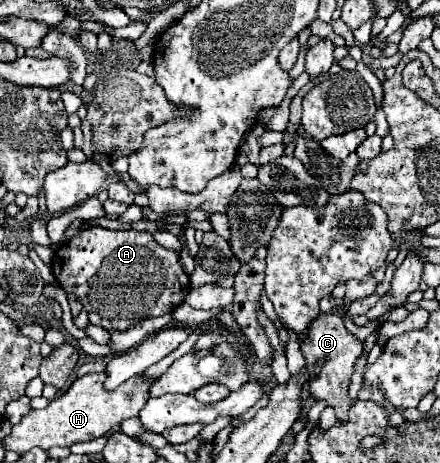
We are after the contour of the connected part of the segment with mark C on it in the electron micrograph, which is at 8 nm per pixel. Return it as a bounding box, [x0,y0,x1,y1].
[299,313,363,421]

